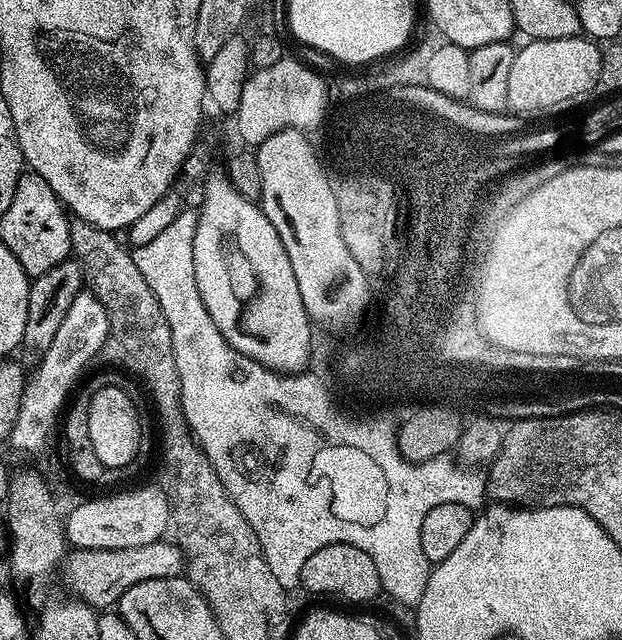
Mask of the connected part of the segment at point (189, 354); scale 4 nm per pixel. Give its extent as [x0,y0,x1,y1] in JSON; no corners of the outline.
[132,210,458,605]

